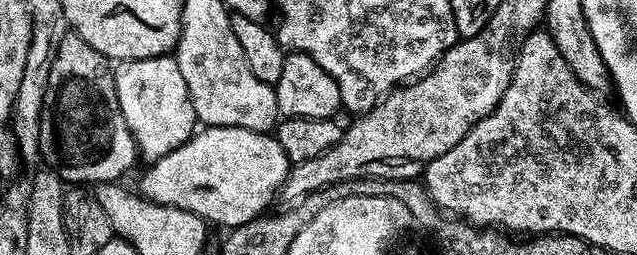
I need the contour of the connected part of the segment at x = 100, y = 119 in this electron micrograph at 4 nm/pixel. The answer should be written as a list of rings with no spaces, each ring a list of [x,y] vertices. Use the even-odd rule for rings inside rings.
[[[68,32],[55,47],[55,59],[49,68],[49,80],[39,117],[37,145],[40,156],[47,161],[44,162],[46,169],[54,170],[67,184],[119,182],[122,174],[137,162],[135,141],[117,100],[112,63],[104,54],[97,52],[97,48],[91,48],[73,32]]]

